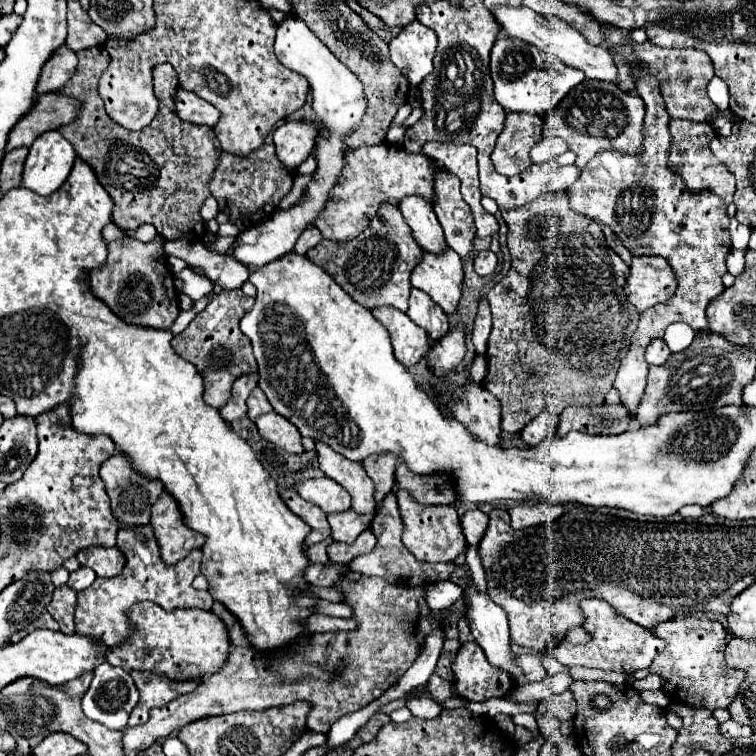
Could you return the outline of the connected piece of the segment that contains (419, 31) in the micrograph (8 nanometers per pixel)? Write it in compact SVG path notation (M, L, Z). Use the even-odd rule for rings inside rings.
M418 20L406 24L388 46L392 64L396 64L396 68L404 72L410 88L416 88L424 80L424 76L432 72L436 34Z

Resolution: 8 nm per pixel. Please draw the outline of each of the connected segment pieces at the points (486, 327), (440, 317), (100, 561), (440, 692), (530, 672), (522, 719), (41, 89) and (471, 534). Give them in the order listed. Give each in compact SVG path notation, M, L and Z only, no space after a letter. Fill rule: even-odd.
M486 296L480 300L478 304L478 316L474 320L474 330L472 330L472 344L476 348L478 354L486 354L486 340L490 336L490 326L492 318L490 318L490 306Z
M412 288L410 308L406 310L406 314L410 316L410 320L414 324L418 324L420 328L424 328L428 332L430 340L440 340L448 332L448 316L422 290Z
M92 546L92 548L84 548L78 552L78 562L82 566L92 568L98 576L110 578L110 576L116 576L122 572L126 558L116 546L112 546L112 548Z
M432 676L432 680L428 680L428 686L430 686L430 694L432 694L432 698L436 698L436 700L448 700L448 698L456 698L454 694L452 694L452 688L450 688L450 684L448 684L448 680L442 680L440 676Z
M522 654L522 656L516 656L514 662L522 670L522 674L528 678L528 682L540 682L546 676L540 654Z
M516 714L516 716L512 716L512 720L514 720L514 724L524 726L526 730L530 730L534 734L534 738L540 736L540 726L538 726L538 722L532 714Z
M60 46L42 68L42 76L36 88L38 94L58 92L72 78L72 72L76 72L76 60L76 52L72 52L68 46Z
M468 510L462 520L462 532L466 536L466 542L470 546L478 546L478 542L482 540L484 532L486 532L486 526L488 526L488 516L482 512L482 510Z

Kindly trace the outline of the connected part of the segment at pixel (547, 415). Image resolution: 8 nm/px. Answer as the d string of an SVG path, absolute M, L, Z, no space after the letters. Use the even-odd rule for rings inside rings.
M544 410L538 418L534 418L532 422L528 422L524 426L524 430L520 432L520 438L528 444L528 446L536 446L540 444L552 430L556 430L558 426L558 414Z

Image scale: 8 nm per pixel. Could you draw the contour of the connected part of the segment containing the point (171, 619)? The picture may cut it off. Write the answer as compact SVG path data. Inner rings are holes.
M140 602L128 610L128 622L132 624L132 636L112 646L106 656L108 664L120 666L126 672L144 670L172 680L188 680L218 672L228 658L230 642L226 626L212 612L198 608L166 612L158 604Z

